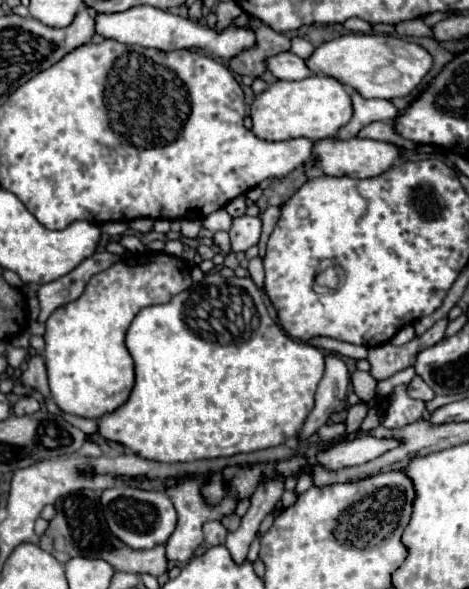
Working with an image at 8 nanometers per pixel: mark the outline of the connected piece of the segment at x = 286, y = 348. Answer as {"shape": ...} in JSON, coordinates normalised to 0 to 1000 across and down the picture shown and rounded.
{"shape":[[[463,462],[437,465],[429,479],[373,499],[360,516],[305,523],[271,560],[267,587],[288,615],[288,655],[262,689],[254,689],[245,699],[220,703],[207,713],[211,737],[237,750],[262,754],[267,761],[275,761],[292,774],[305,774],[309,781],[335,781],[335,784],[412,784],[433,778],[501,774],[510,767],[544,767],[544,764],[595,757],[616,744],[629,744],[638,737],[638,727],[646,727],[646,713],[655,713],[663,693],[672,689],[672,662],[693,632],[689,601],[672,587],[655,581],[638,581],[599,560],[599,553],[574,537],[561,503],[535,472],[471,472]]]}

